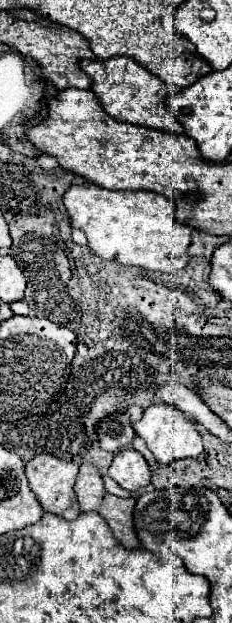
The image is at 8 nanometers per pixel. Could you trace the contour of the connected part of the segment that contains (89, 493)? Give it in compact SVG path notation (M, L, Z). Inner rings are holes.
M83 463L77 475L75 493L83 513L97 511L109 523L113 535L125 549L141 549L137 533L133 531L133 507L135 499L121 499L109 495L103 487L101 473L95 465Z

